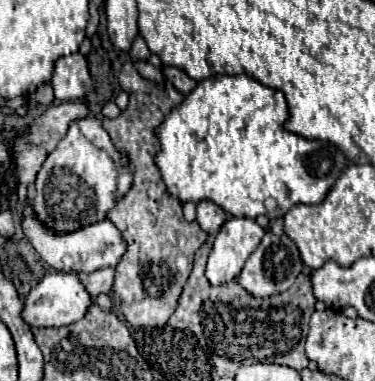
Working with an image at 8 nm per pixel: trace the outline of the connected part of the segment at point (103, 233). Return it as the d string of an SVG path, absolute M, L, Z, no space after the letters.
M24 208L22 226L24 226L26 238L32 242L32 246L42 256L42 260L46 260L58 272L76 272L76 274L84 272L84 274L90 274L90 272L96 272L96 270L108 268L108 266L114 268L128 250L128 244L124 242L124 236L108 220L96 222L92 226L80 228L80 230L70 232L70 234L52 234L44 224L40 224L34 218L34 214L28 208Z

